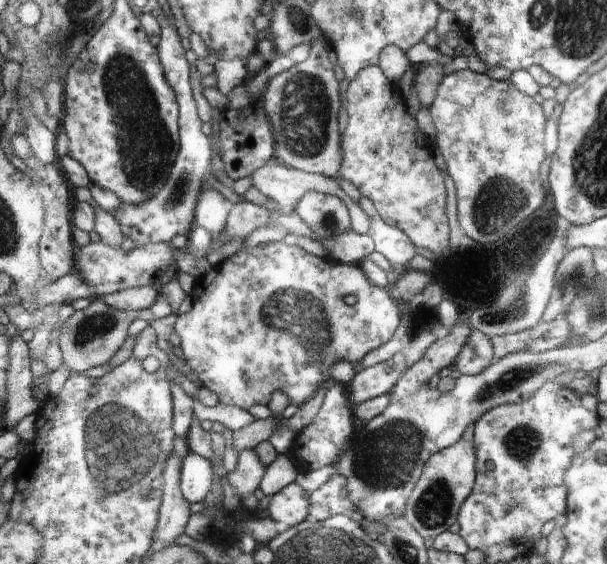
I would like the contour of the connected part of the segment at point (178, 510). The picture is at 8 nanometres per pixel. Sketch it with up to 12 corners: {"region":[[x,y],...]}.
{"region":[[172,453],[161,474],[156,541],[163,548],[186,527],[183,458]]}

